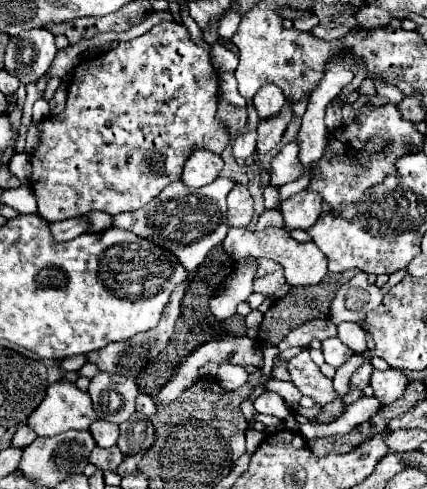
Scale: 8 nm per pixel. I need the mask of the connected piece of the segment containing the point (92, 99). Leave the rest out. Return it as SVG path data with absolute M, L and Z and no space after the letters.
M158 23L148 33L140 35L136 39L118 43L118 47L112 51L106 51L106 53L90 57L90 59L82 59L72 73L72 79L68 85L68 99L66 99L66 107L64 107L62 117L60 119L48 117L48 119L36 123L42 131L42 135L40 135L40 147L32 155L34 171L32 171L30 187L34 189L34 195L38 201L38 215L44 217L46 221L54 223L54 221L70 219L70 217L80 217L90 211L104 211L110 215L118 215L124 211L136 211L138 207L144 207L146 203L150 203L162 191L162 187L180 179L182 167L194 149L208 149L212 153L222 155L222 151L230 143L230 133L228 133L226 125L216 115L218 89L220 89L220 79L218 79L216 69L210 63L208 51L204 47L196 45L190 39L190 33L186 31L186 27L180 23Z

